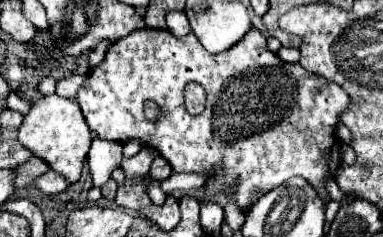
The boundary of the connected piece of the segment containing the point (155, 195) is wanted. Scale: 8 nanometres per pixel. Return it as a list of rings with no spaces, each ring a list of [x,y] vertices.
[[[147,175],[145,179],[151,183],[151,185],[149,185],[149,189],[147,189],[147,195],[149,195],[149,199],[151,199],[155,205],[161,205],[161,203],[165,203],[165,197],[167,197],[167,195],[165,195],[165,193],[159,189],[159,183],[157,183],[157,181],[153,181],[149,175]]]

